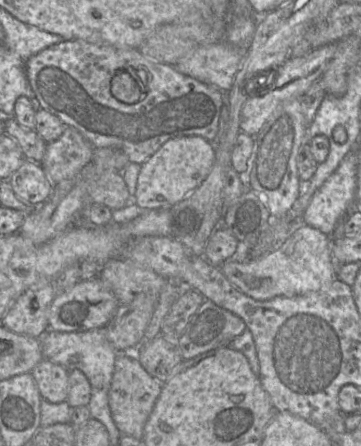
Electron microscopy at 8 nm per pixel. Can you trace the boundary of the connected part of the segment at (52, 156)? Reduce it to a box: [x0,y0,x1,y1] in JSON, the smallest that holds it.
[41,127,94,184]

